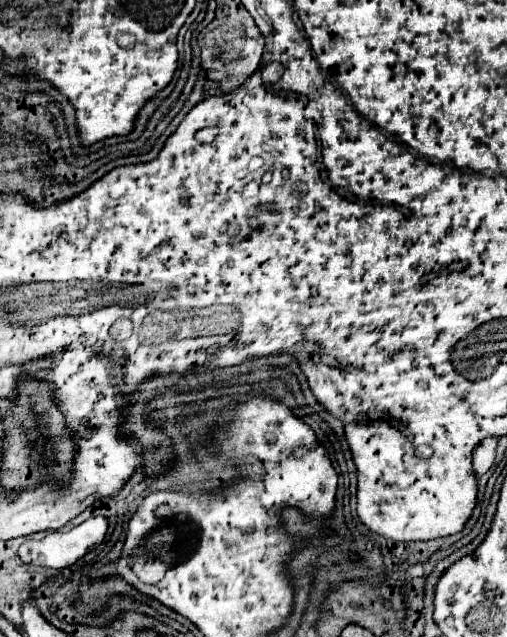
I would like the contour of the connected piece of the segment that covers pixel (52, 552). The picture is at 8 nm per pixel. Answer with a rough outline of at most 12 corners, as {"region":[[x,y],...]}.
{"region":[[107,517],[19,547],[23,563],[65,569],[101,545]]}

